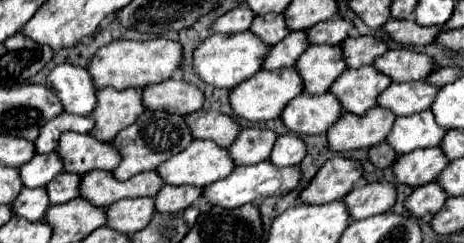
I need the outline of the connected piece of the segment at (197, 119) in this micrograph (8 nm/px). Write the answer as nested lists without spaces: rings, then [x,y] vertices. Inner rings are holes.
[[[197,110],[185,116],[185,122],[189,124],[191,136],[195,140],[213,140],[215,144],[227,148],[233,144],[233,140],[239,134],[239,126],[233,122],[233,118],[213,112],[213,110]]]

